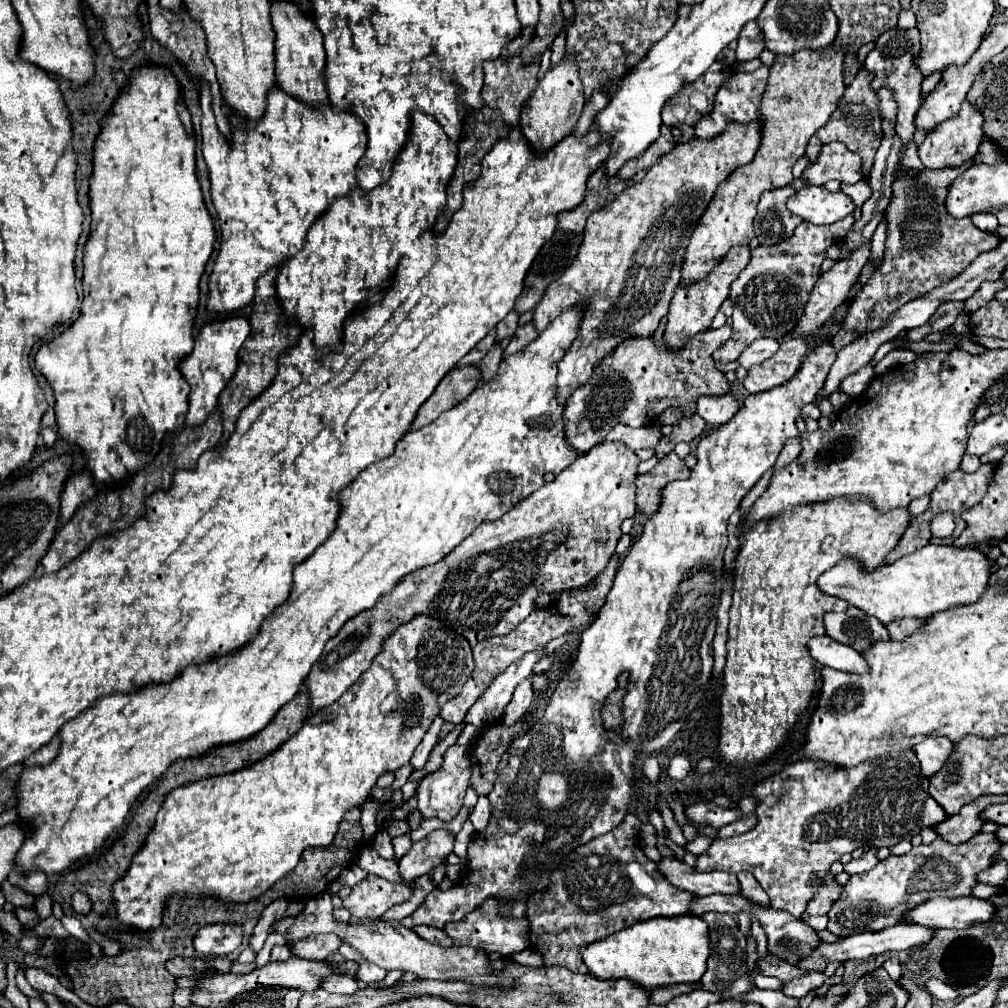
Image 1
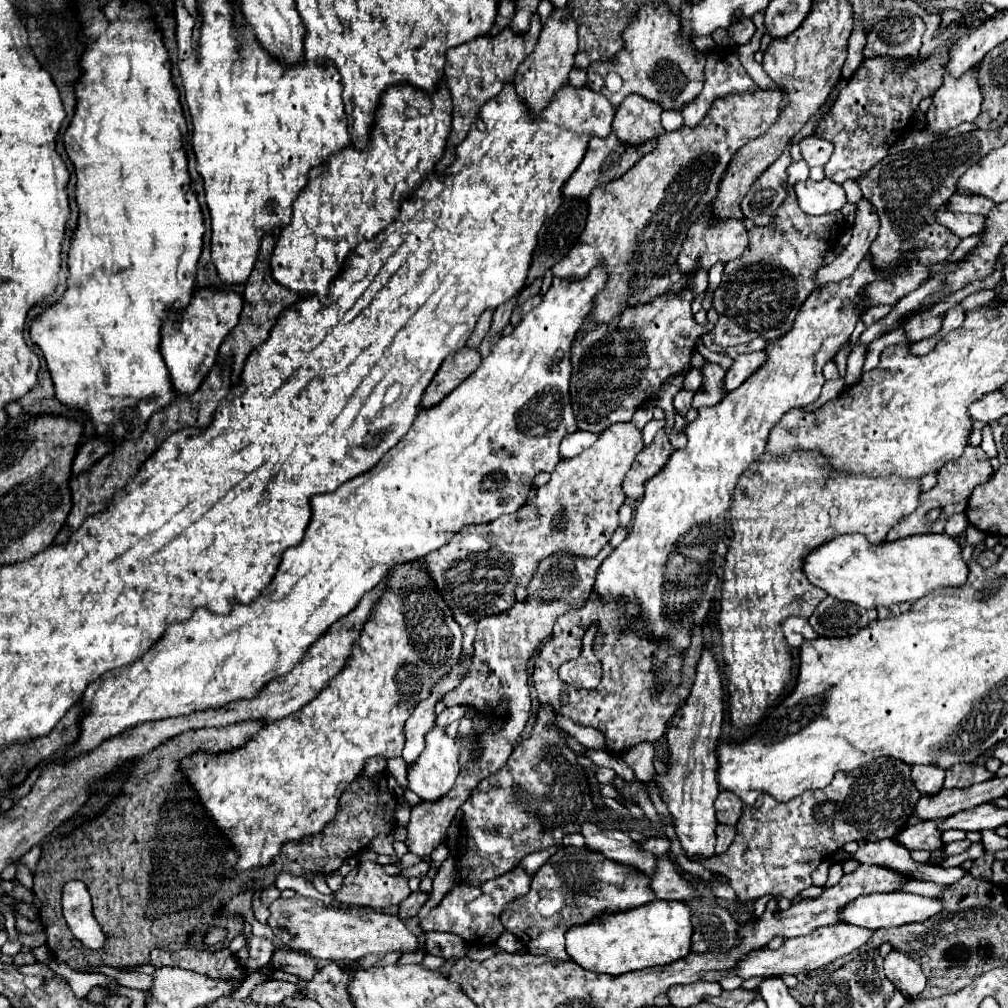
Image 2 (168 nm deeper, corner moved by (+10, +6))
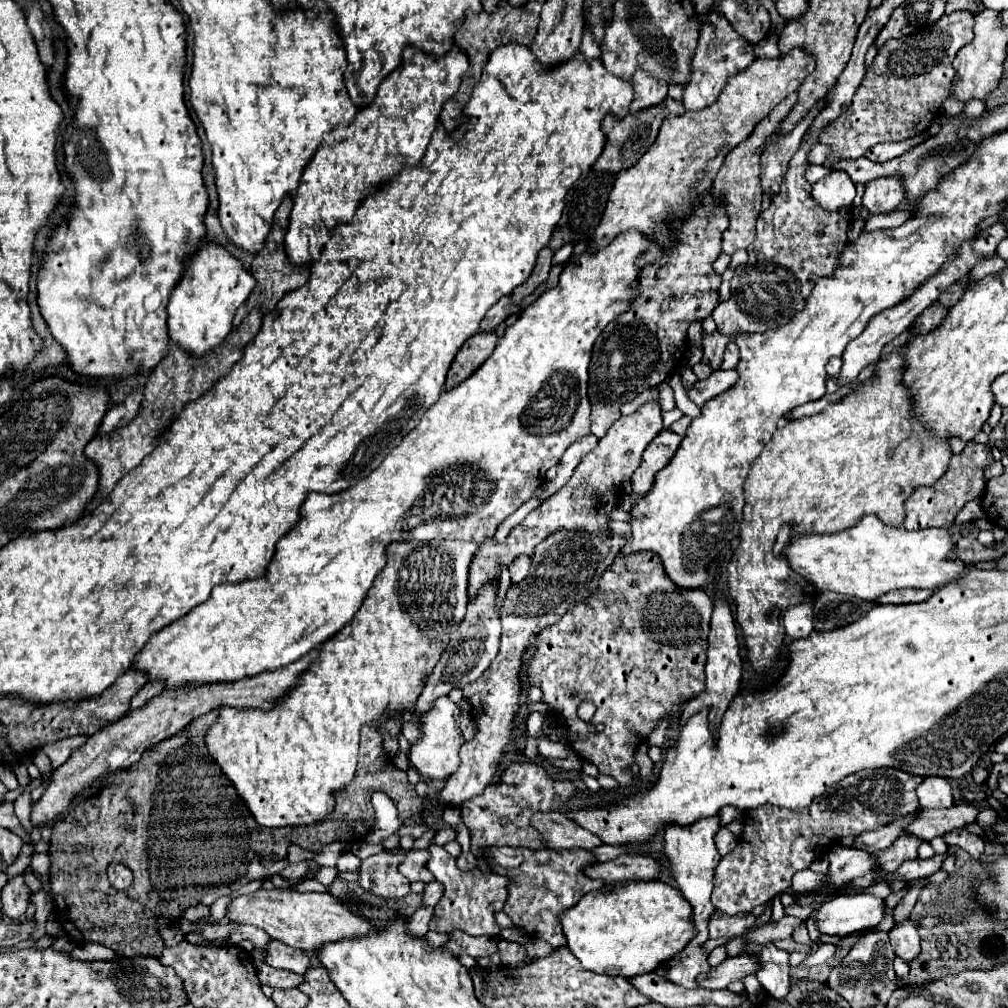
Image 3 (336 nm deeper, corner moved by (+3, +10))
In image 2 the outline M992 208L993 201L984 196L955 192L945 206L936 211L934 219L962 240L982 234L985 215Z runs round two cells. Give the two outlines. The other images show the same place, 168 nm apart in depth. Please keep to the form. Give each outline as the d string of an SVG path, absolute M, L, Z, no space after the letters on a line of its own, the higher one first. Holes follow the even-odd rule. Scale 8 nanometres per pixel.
M955 192L944 207L951 212L985 216L993 208L993 201L984 196L963 195Z
M940 207L934 214L936 223L943 225L961 240L971 235L982 234L985 223L985 216L977 214L966 214L947 211L947 208Z

